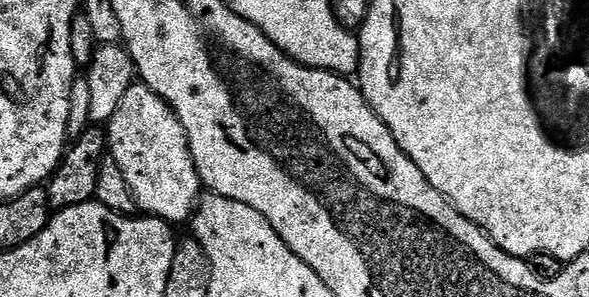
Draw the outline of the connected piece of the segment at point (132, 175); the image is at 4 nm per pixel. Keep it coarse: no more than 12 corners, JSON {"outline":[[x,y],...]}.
{"outline":[[140,82],[107,148],[142,213],[186,223],[203,185],[171,106]]}

